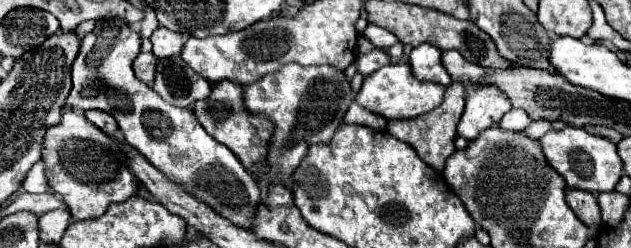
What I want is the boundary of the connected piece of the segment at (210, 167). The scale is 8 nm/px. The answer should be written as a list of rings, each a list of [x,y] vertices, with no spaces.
[[[101,19],[97,21],[95,29],[87,33],[81,41],[79,55],[73,63],[73,89],[67,97],[67,105],[87,111],[87,109],[99,109],[107,111],[115,117],[119,129],[125,135],[125,141],[131,143],[145,159],[151,161],[161,173],[177,179],[185,191],[193,191],[199,199],[203,199],[211,209],[215,209],[219,215],[227,217],[231,223],[249,229],[255,217],[255,209],[259,205],[259,187],[257,181],[253,181],[251,173],[241,165],[241,161],[221,143],[217,143],[197,121],[195,113],[189,109],[179,109],[171,103],[165,103],[149,85],[143,85],[135,73],[131,63],[139,55],[141,49],[141,37],[139,33],[131,31],[125,21],[121,19]]]

